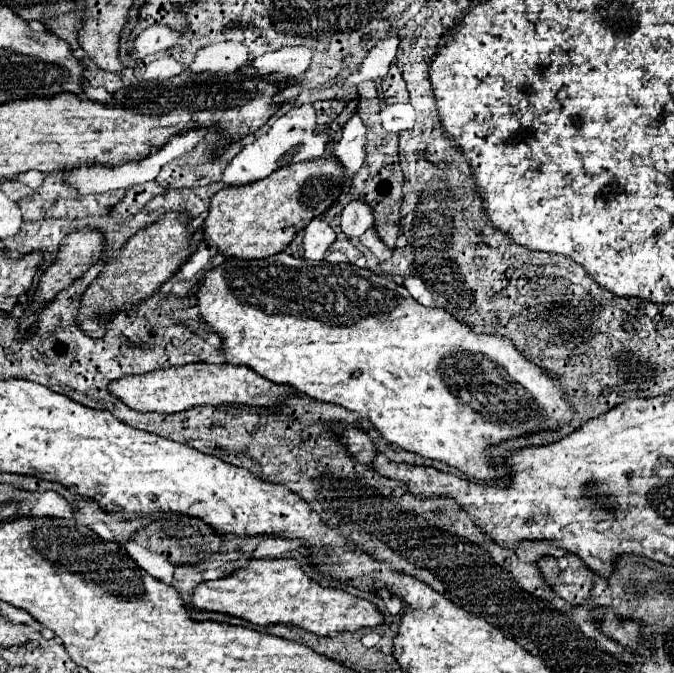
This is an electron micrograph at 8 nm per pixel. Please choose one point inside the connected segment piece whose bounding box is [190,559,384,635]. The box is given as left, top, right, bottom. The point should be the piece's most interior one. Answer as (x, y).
(264, 592)

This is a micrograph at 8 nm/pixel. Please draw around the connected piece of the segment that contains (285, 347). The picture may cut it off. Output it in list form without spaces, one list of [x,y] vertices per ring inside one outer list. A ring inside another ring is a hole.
[[[276,253],[266,259],[252,259],[252,261],[242,261],[242,259],[226,259],[222,265],[216,265],[214,269],[206,271],[202,275],[198,289],[194,293],[196,297],[196,307],[200,309],[200,317],[206,325],[210,325],[216,333],[222,335],[222,345],[220,351],[224,353],[224,361],[230,365],[244,365],[256,371],[260,377],[274,381],[278,385],[288,385],[294,391],[308,395],[316,401],[324,403],[334,403],[340,407],[346,407],[350,411],[356,411],[372,421],[372,425],[394,445],[402,447],[404,451],[418,453],[424,459],[436,459],[446,465],[456,467],[458,471],[466,473],[468,477],[490,481],[498,479],[498,473],[490,465],[490,457],[486,457],[486,449],[490,445],[496,445],[506,439],[514,439],[520,435],[530,435],[534,431],[542,431],[546,427],[556,427],[560,423],[566,423],[572,419],[574,409],[570,403],[566,403],[558,379],[552,379],[546,371],[530,363],[508,339],[498,337],[498,335],[476,335],[470,327],[464,323],[456,321],[450,313],[438,309],[438,307],[424,307],[418,301],[412,299],[408,289],[400,283],[394,281],[390,275],[376,275],[368,269],[360,269],[350,263],[328,263],[328,261],[318,261],[310,263],[308,259],[298,259],[288,253]]]

